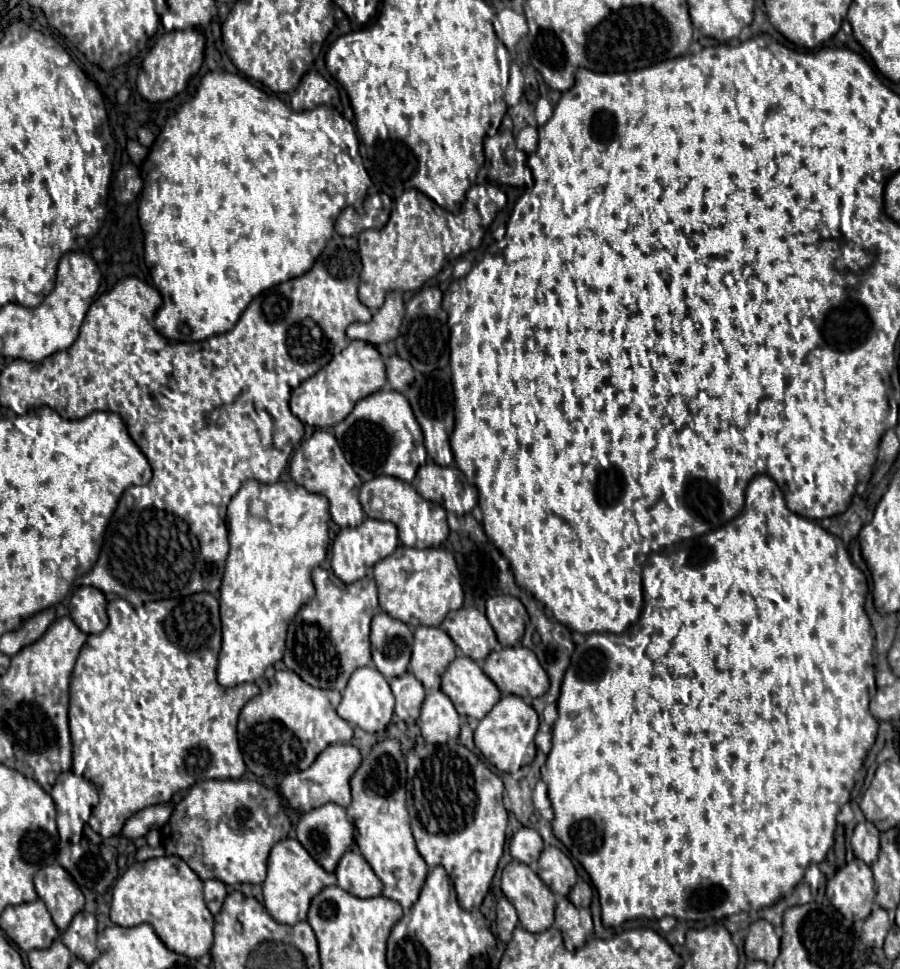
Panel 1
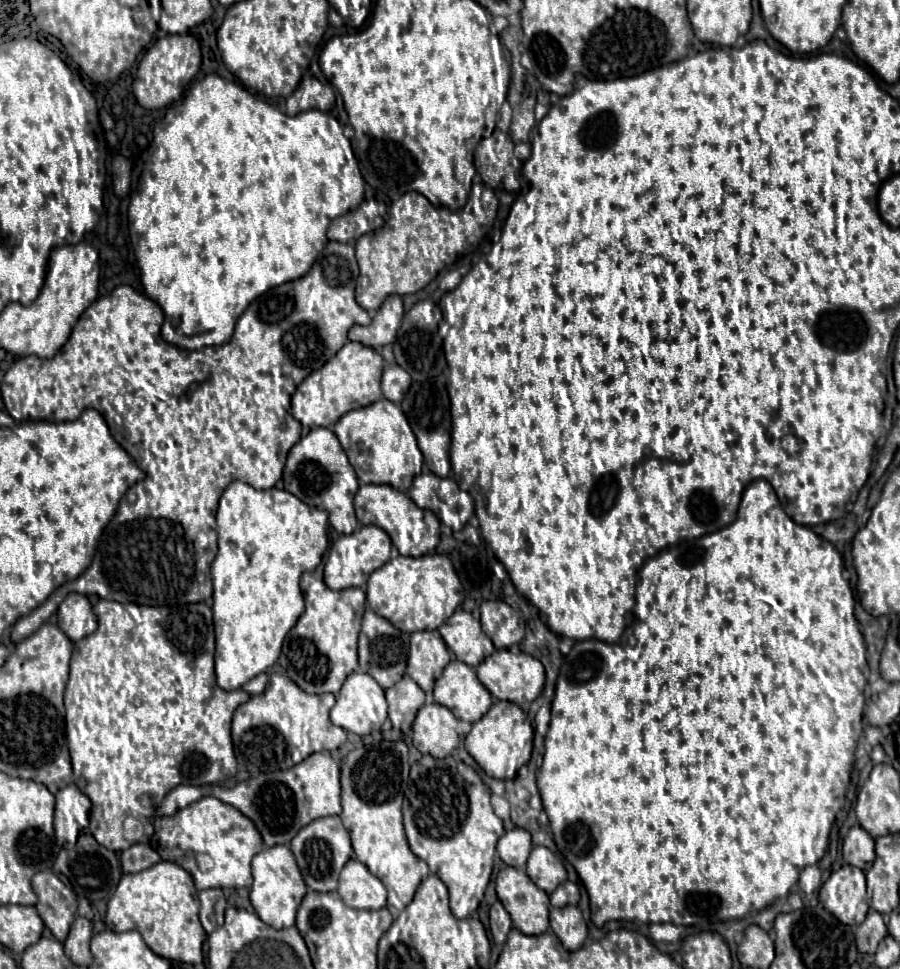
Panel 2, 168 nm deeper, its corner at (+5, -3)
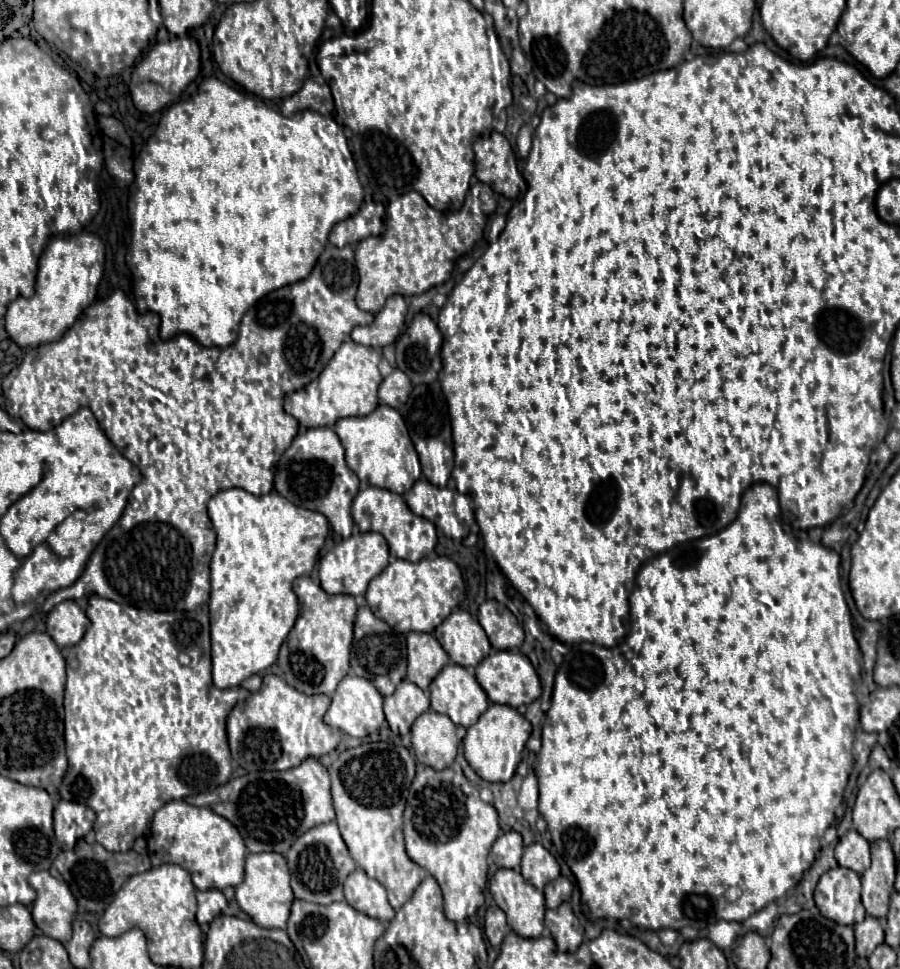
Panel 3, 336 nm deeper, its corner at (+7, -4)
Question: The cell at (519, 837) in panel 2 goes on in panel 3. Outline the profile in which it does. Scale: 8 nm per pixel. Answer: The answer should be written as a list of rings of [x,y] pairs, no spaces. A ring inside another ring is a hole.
[[[517,831],[501,833],[489,851],[489,857],[497,867],[509,867],[509,869],[519,867],[521,855],[523,855],[523,839]]]

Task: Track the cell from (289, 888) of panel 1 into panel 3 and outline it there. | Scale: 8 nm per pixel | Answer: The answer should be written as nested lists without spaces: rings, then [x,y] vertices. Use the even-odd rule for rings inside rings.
[[[249,853],[245,859],[245,879],[235,887],[235,901],[241,911],[245,911],[253,919],[255,925],[261,925],[265,929],[285,929],[293,903],[285,857],[279,853]]]

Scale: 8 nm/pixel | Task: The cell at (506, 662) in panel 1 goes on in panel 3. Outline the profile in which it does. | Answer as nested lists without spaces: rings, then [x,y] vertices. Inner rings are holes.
[[[501,650],[491,653],[475,667],[475,677],[493,703],[519,707],[519,705],[533,703],[541,695],[541,683],[531,661],[518,650]]]

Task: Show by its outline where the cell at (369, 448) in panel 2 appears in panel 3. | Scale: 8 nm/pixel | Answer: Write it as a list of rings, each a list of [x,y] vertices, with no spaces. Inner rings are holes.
[[[379,405],[373,413],[365,417],[345,417],[335,423],[335,433],[341,439],[341,445],[345,449],[345,461],[349,469],[355,471],[361,483],[375,485],[381,489],[389,489],[393,493],[405,493],[411,489],[421,472],[421,465],[417,453],[409,439],[407,427],[403,417],[387,405]]]

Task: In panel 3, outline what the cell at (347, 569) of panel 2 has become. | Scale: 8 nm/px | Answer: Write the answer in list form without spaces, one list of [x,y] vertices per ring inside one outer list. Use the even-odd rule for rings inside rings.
[[[353,533],[349,539],[337,543],[321,561],[319,561],[319,579],[321,579],[321,587],[329,593],[329,595],[351,595],[351,597],[359,597],[365,595],[367,585],[373,577],[377,577],[377,573],[381,573],[381,569],[385,569],[385,565],[389,563],[389,547],[387,541],[383,539],[383,535],[379,533]]]

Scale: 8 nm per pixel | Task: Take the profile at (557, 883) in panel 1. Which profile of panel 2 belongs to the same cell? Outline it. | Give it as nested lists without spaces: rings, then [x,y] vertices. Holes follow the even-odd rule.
[[[537,846],[531,850],[531,856],[527,860],[527,874],[529,874],[529,868],[531,868],[529,878],[547,894],[551,894],[559,884],[567,880],[563,862],[549,848],[543,848],[543,846]]]

